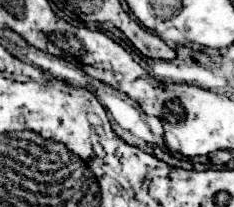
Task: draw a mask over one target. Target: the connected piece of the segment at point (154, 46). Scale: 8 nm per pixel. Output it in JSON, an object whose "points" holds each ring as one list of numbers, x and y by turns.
{"points":[[131,20,131,24,113,24,123,26,123,34,133,42,133,46,147,58,161,58,161,60,173,60,175,52,155,34,147,34,145,28,141,28,137,22]]}

